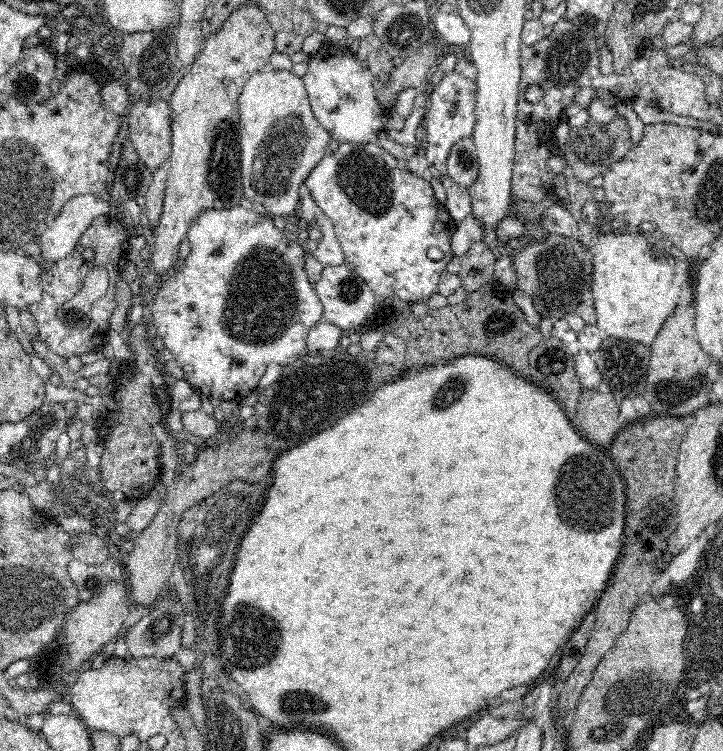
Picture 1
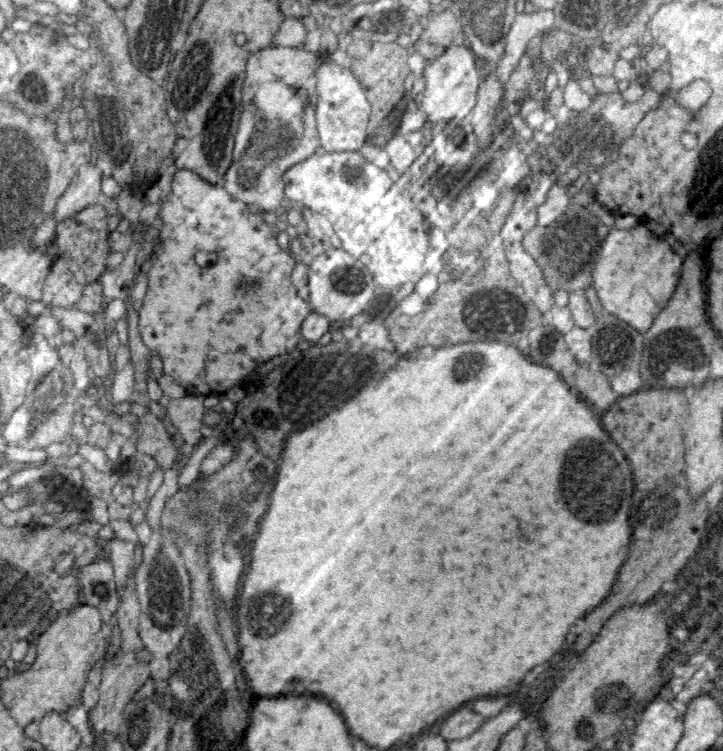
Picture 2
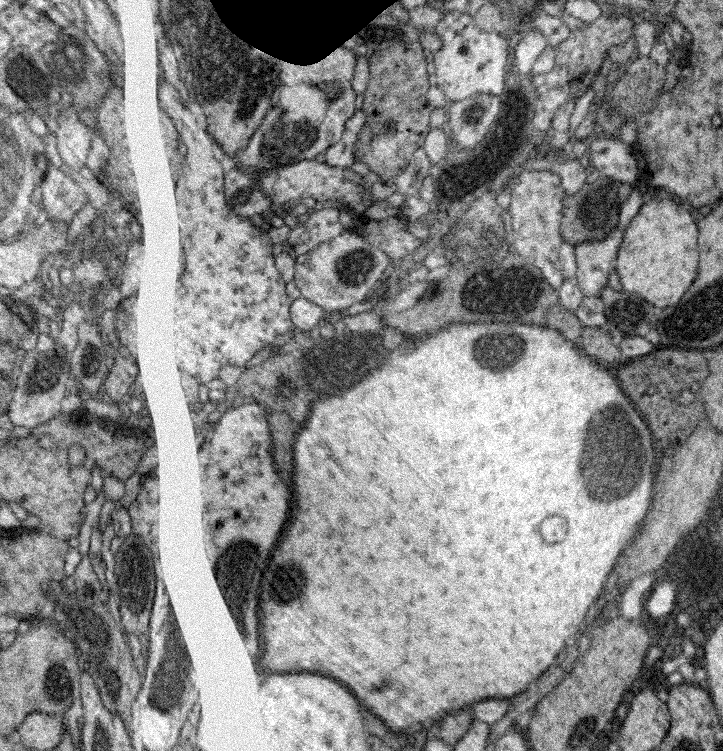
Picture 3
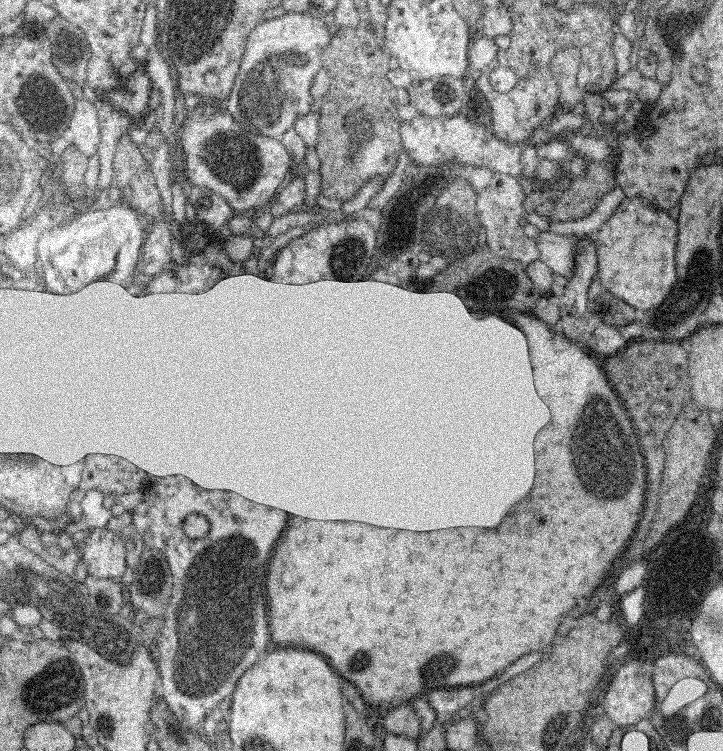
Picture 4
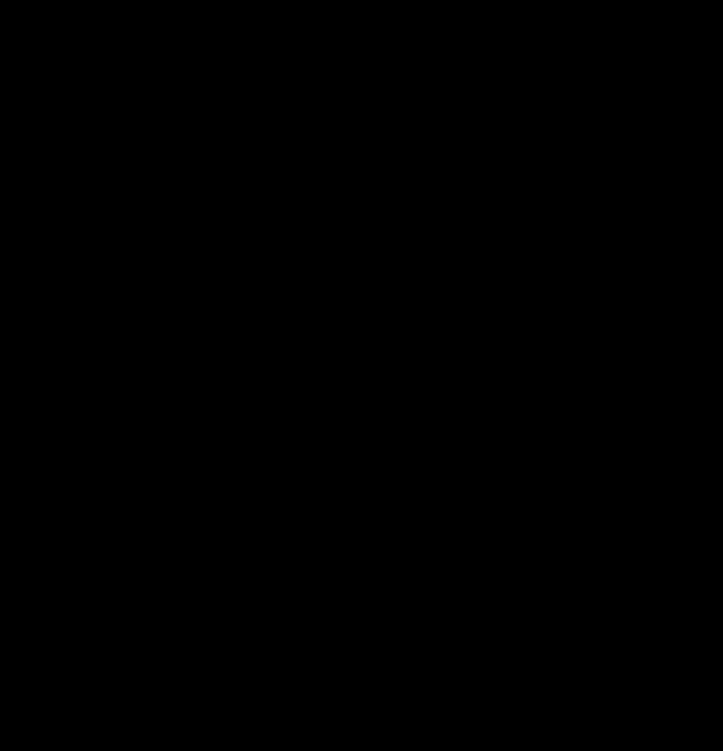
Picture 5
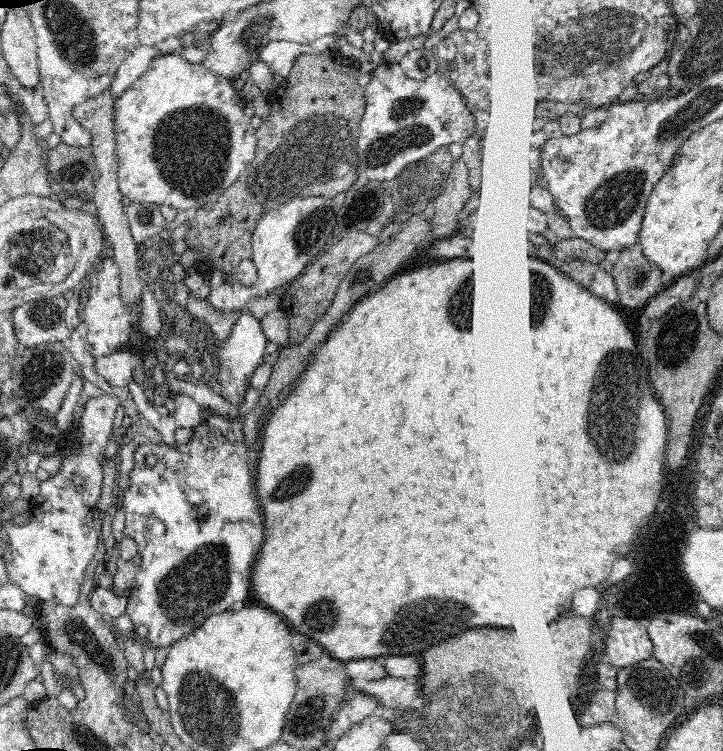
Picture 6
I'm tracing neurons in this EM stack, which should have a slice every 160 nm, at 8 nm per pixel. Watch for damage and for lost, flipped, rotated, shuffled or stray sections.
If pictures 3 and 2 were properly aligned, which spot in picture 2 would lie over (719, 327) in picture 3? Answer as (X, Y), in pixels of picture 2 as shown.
(700, 339)

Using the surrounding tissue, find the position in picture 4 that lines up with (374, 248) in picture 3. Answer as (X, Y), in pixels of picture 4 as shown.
(365, 249)

